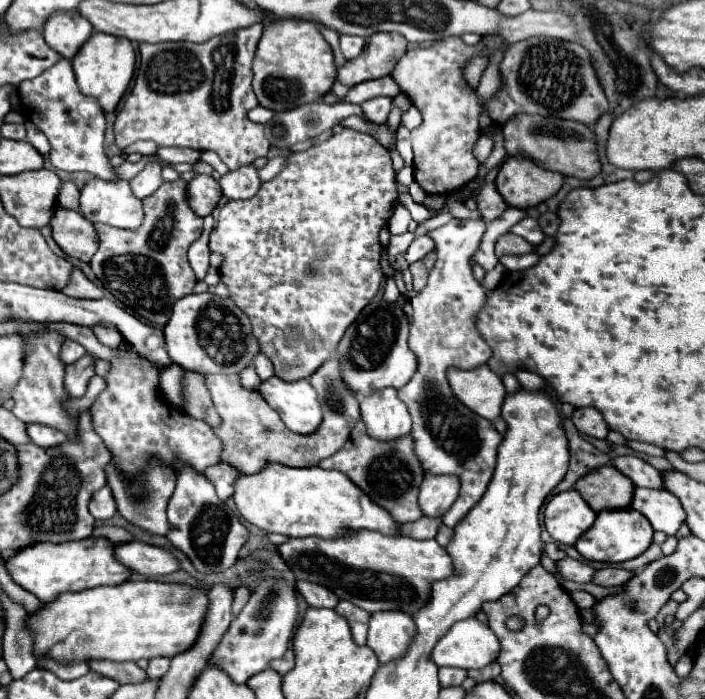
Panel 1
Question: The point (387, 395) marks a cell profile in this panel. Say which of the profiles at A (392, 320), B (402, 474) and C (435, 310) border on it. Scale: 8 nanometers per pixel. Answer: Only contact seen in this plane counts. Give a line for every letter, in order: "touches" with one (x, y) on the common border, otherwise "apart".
A: touches (378, 390)
B: touches (376, 438)
C: touches (407, 410)

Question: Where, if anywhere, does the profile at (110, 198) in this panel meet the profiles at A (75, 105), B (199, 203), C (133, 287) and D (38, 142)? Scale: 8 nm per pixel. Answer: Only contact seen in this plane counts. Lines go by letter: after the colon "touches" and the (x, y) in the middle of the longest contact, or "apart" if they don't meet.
A: touches (104, 178)
B: apart
C: touches (126, 228)
D: apart

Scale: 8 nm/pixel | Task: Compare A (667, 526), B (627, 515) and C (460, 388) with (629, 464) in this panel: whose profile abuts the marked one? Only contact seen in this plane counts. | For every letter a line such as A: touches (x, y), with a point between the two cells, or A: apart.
A: touches (649, 488)
B: apart
C: apart

